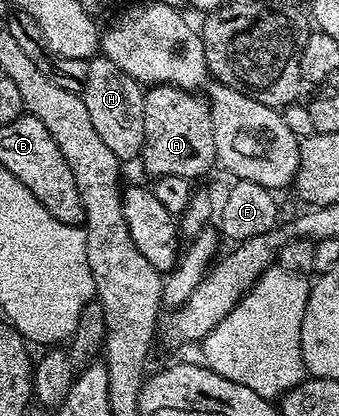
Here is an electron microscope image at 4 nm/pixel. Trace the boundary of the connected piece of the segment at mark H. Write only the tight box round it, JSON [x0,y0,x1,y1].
[81,55,145,163]

